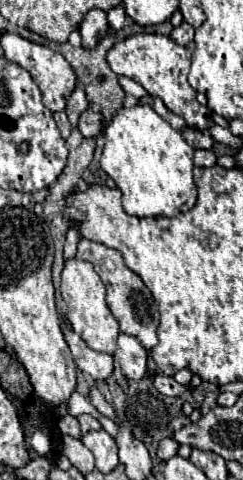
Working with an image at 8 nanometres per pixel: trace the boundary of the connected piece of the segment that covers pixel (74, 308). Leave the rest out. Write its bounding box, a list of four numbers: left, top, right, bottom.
[60,260,120,354]

